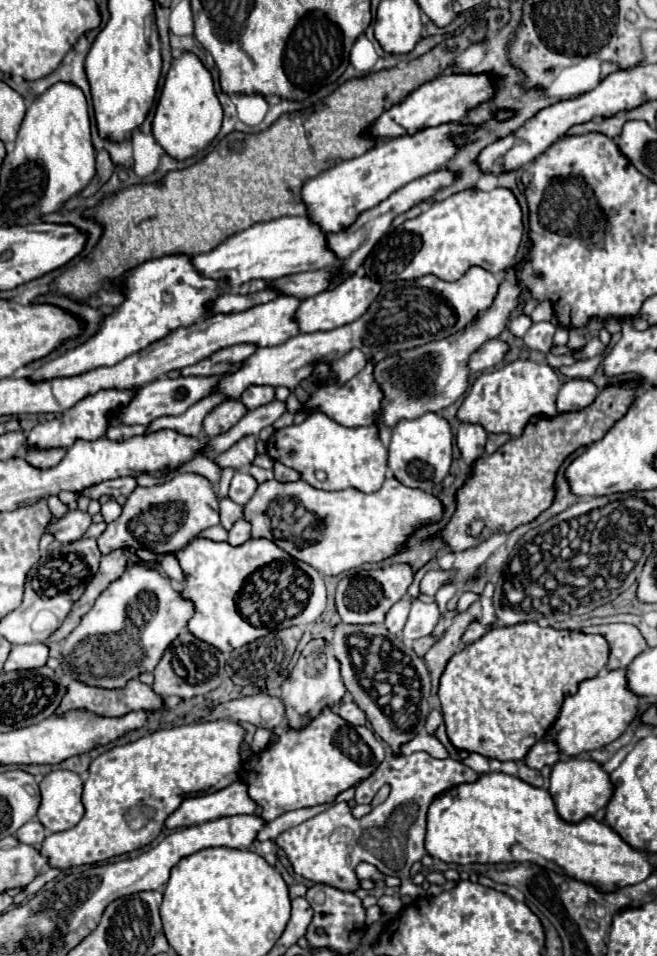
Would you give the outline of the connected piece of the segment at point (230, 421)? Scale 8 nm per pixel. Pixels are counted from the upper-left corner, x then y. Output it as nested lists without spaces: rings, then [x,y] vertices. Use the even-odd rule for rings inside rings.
[[[223,402],[219,404],[203,422],[203,432],[207,438],[215,438],[219,434],[229,432],[243,416],[247,414],[247,408],[243,408],[241,402]]]

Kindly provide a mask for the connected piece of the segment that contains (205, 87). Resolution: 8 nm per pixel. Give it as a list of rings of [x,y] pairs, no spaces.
[[[191,52],[173,60],[153,118],[153,136],[159,142],[159,146],[171,158],[187,160],[211,144],[211,140],[221,130],[221,120],[223,110],[215,96],[213,78],[201,64],[201,60]]]

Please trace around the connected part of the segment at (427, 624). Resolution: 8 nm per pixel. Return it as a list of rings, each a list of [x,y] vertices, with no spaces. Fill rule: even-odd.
[[[415,600],[409,612],[409,620],[401,632],[403,640],[417,640],[423,636],[429,636],[433,628],[437,626],[441,618],[441,612],[437,608],[437,602],[421,602]]]

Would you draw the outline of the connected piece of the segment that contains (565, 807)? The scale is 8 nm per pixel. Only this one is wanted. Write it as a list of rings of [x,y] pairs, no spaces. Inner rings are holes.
[[[569,758],[559,760],[553,766],[551,772],[551,786],[549,792],[555,800],[557,812],[565,822],[579,822],[587,816],[595,816],[597,810],[605,808],[613,796],[613,784],[609,780],[609,774],[603,770],[603,766],[591,758]]]

